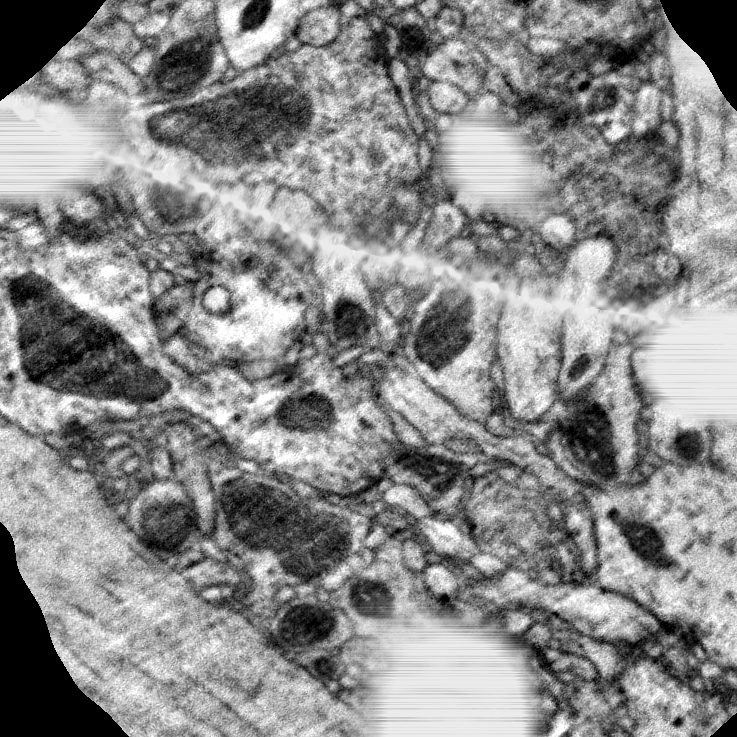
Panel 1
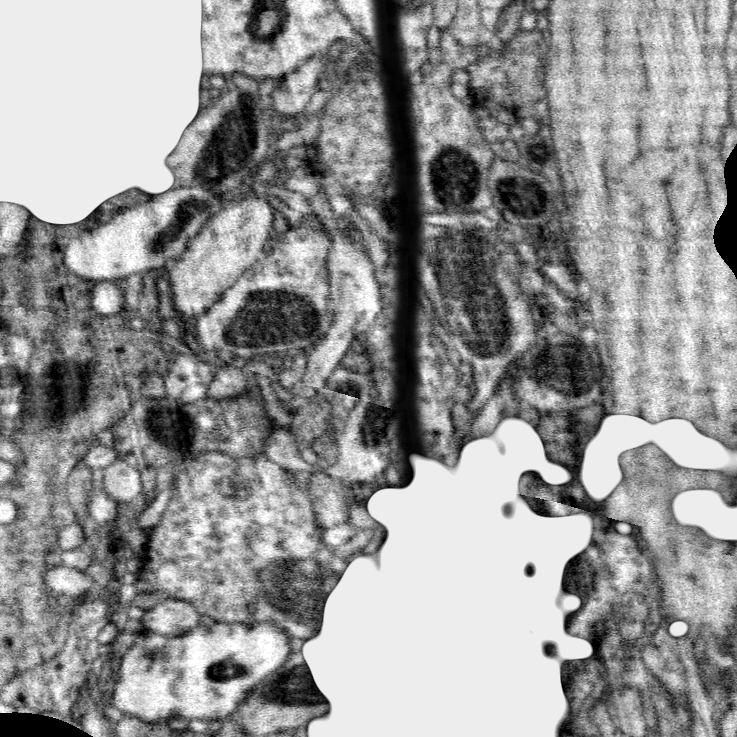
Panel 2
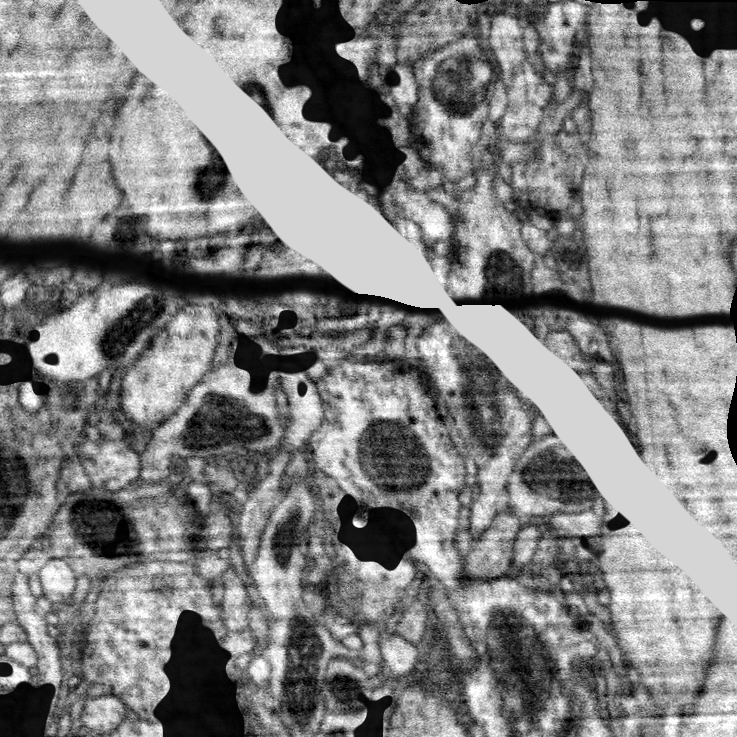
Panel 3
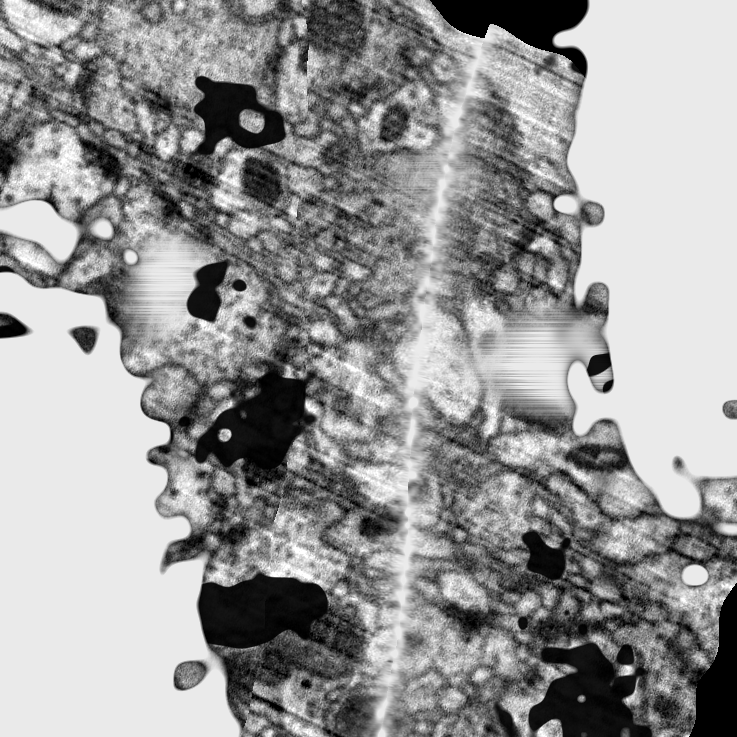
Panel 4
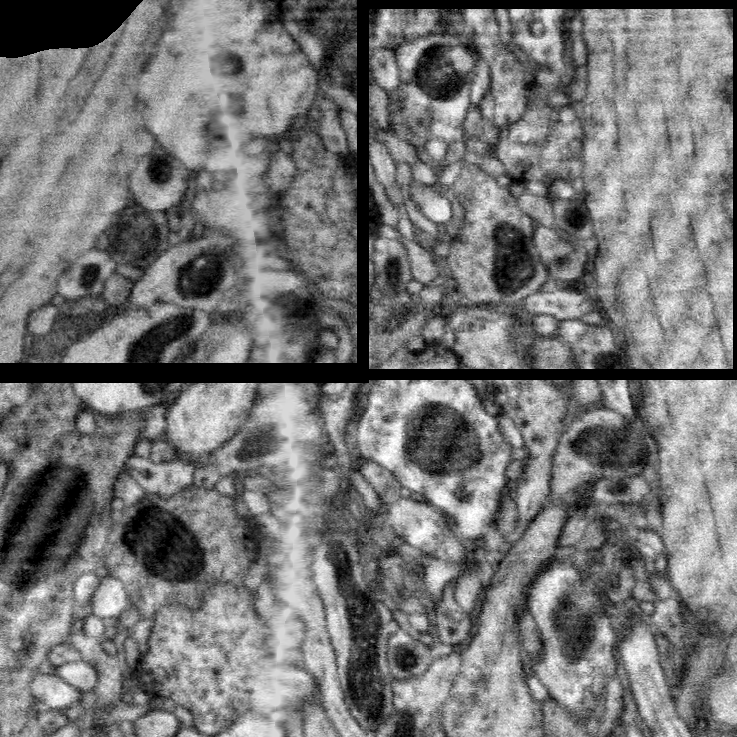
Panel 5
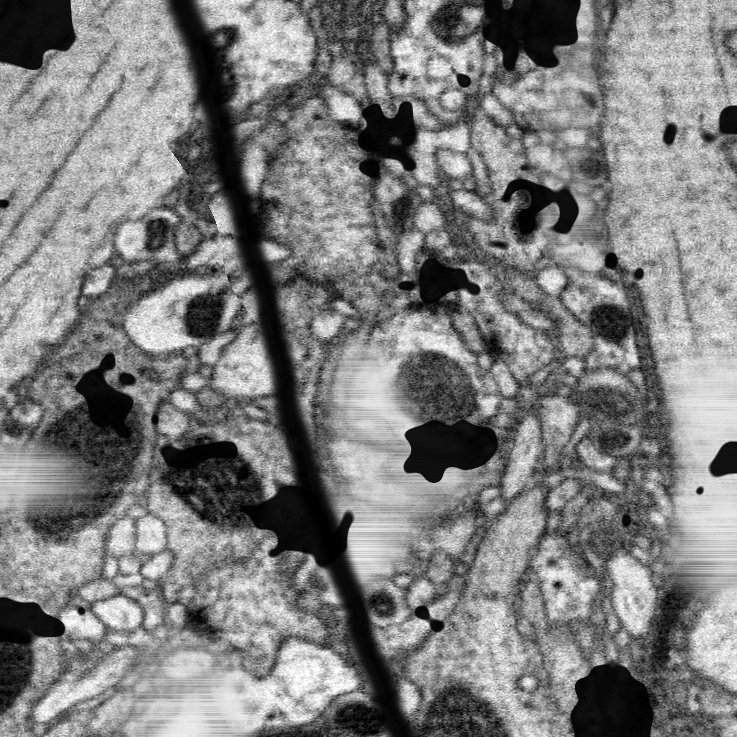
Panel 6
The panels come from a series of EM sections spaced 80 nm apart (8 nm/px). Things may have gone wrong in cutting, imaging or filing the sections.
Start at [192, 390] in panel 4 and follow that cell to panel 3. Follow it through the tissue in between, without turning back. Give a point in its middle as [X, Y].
[237, 604]

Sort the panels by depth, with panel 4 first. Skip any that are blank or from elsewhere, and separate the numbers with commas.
4, 1, 2, 3, 5, 6

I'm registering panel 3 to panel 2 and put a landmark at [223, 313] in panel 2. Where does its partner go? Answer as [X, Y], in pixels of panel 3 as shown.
[183, 413]

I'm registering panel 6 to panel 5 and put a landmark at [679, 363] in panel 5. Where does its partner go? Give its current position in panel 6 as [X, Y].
[690, 315]

